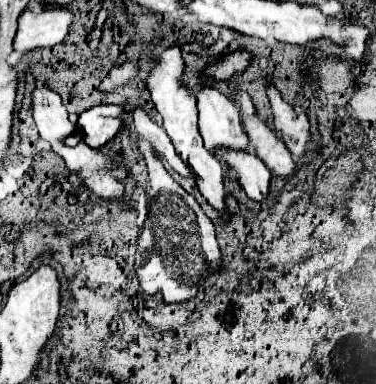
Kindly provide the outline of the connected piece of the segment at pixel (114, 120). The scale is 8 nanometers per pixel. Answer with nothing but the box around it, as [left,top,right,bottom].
[78,104,126,146]

